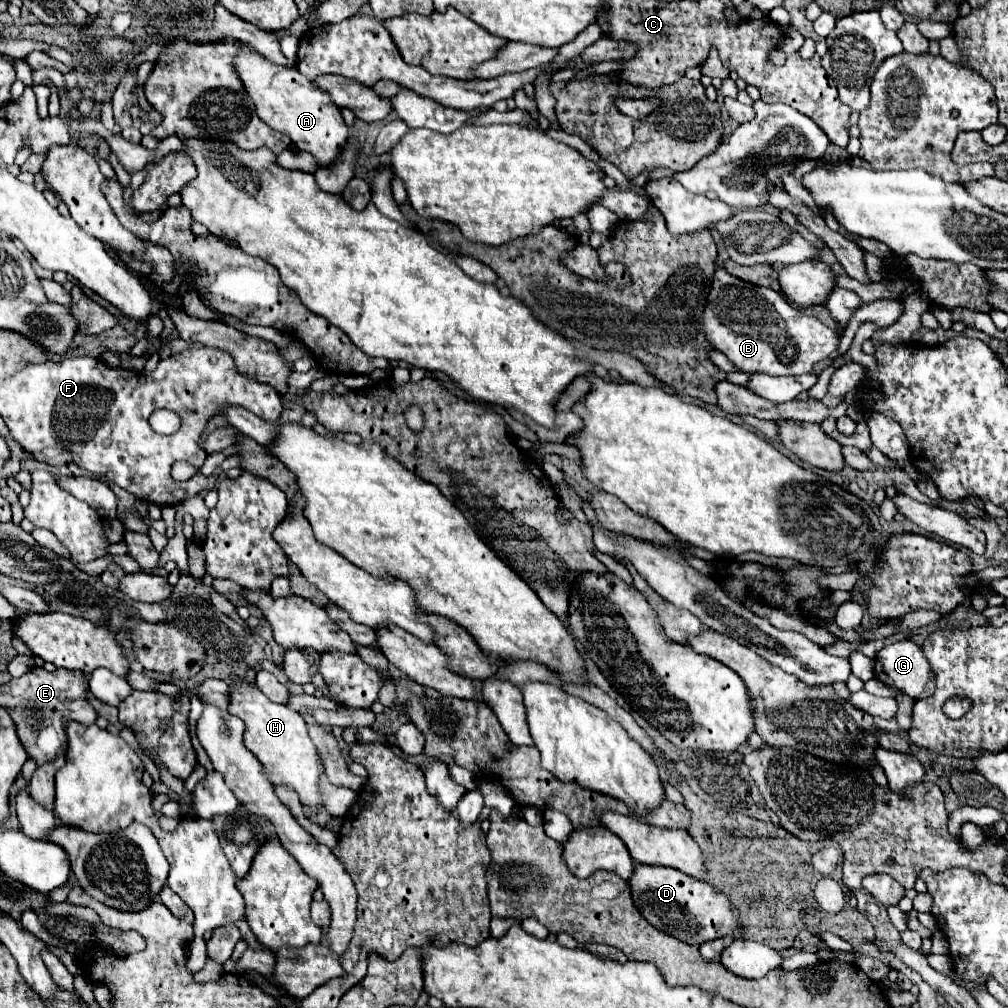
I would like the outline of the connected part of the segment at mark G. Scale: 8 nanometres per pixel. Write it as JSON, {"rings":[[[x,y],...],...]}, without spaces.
{"rings":[[[900,640],[884,646],[874,658],[874,676],[916,700],[928,698],[934,692],[930,680],[930,664],[922,654],[922,648],[912,640]]]}

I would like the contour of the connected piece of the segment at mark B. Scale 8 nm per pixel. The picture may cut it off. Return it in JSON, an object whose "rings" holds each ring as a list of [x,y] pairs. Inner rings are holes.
{"rings":[[[716,268],[714,272],[708,300],[702,312],[702,326],[704,326],[704,336],[708,344],[716,348],[718,352],[726,354],[728,360],[736,366],[736,370],[746,372],[746,374],[754,374],[754,372],[766,372],[770,376],[816,374],[814,366],[822,360],[828,360],[830,354],[840,344],[840,336],[836,336],[832,328],[828,328],[814,316],[802,314],[784,296],[780,296],[780,292],[772,288],[764,288],[764,286],[752,286],[728,274],[724,268]]]}

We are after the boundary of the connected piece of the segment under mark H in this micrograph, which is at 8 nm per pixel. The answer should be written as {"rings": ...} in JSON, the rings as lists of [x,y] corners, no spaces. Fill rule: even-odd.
{"rings":[[[232,684],[232,708],[228,710],[244,720],[244,744],[262,762],[272,784],[294,788],[300,796],[302,806],[320,810],[324,806],[324,800],[318,790],[318,780],[324,768],[318,760],[316,746],[308,736],[308,724],[304,722],[304,718],[284,704],[270,702],[256,686],[248,684]]]}

